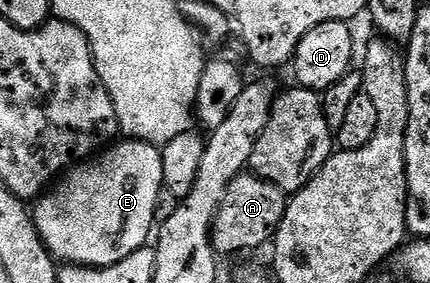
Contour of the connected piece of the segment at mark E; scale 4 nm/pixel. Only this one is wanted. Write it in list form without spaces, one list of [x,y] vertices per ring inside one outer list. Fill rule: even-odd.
[[[128,139],[75,164],[34,203],[36,228],[48,252],[68,265],[109,267],[145,246],[156,223],[154,205],[164,187],[160,152],[153,143]]]

